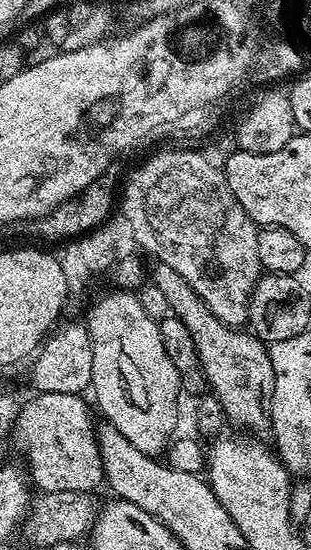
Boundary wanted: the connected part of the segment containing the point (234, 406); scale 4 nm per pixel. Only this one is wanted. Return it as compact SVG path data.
M153 262L151 266L150 283L163 292L169 301L171 314L180 319L186 329L190 329L190 337L194 337L194 346L198 348L198 361L202 361L205 384L222 405L225 420L236 426L233 428L248 433L260 433L256 431L263 427L265 430L270 423L266 389L271 388L272 378L276 375L270 365L266 344L247 330L228 327L221 319L214 317L198 293L185 285L170 265Z

